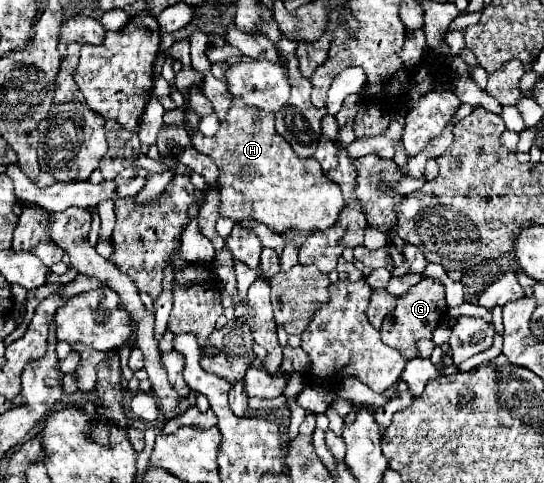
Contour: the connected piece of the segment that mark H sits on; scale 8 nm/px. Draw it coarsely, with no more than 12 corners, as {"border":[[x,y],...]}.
{"border":[[241,97],[213,137],[219,213],[329,229],[345,199]]}

